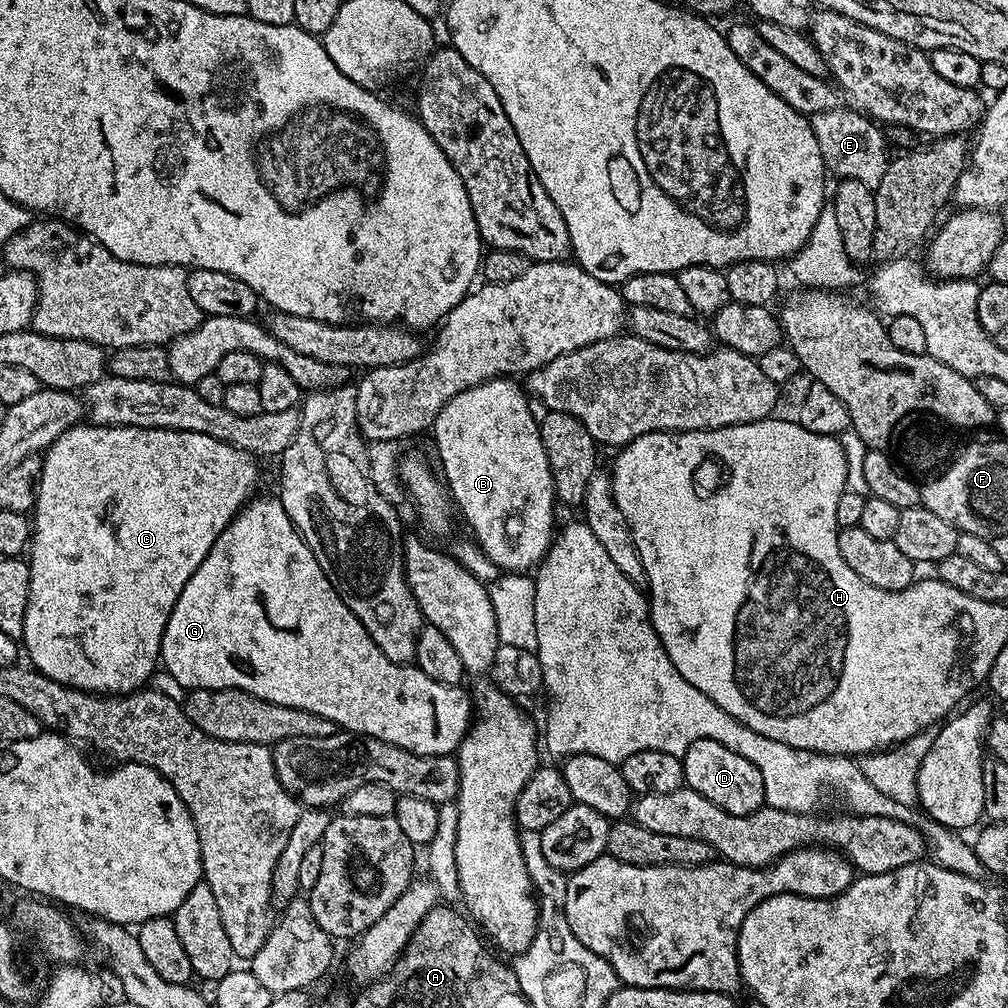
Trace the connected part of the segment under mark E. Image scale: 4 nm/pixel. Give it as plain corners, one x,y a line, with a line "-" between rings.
833,106
811,113
810,119
814,138
818,138
818,150
822,150
825,169
840,180
857,180
875,190
878,182
882,182
882,174
886,174
890,159
890,144
881,125
847,106

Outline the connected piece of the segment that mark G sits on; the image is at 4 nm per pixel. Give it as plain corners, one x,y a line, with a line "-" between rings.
275,495
260,496
248,501
240,513
226,526
222,534
210,546
210,554
202,558
202,566
194,570
190,582
182,590
170,618
166,622
166,630
162,634
162,646
160,647
160,658
162,668
168,671
182,684
187,690
193,688
237,688
243,692
254,694
266,702
274,702
278,706
290,706
291,708
301,708
307,712
318,714
322,718
330,718
330,722
336,724
337,729
353,733
357,736
373,736
382,742
390,742
402,746
419,756
451,756
460,747
464,736
471,728
474,719
474,700
468,696
460,686
434,682
434,678
426,678
422,670
412,664
395,664
378,650
374,638
358,622
358,618
342,602
338,590
326,578
322,566
318,566
318,558
310,550
308,543
300,537
298,531
292,524
292,519
286,514
282,502

